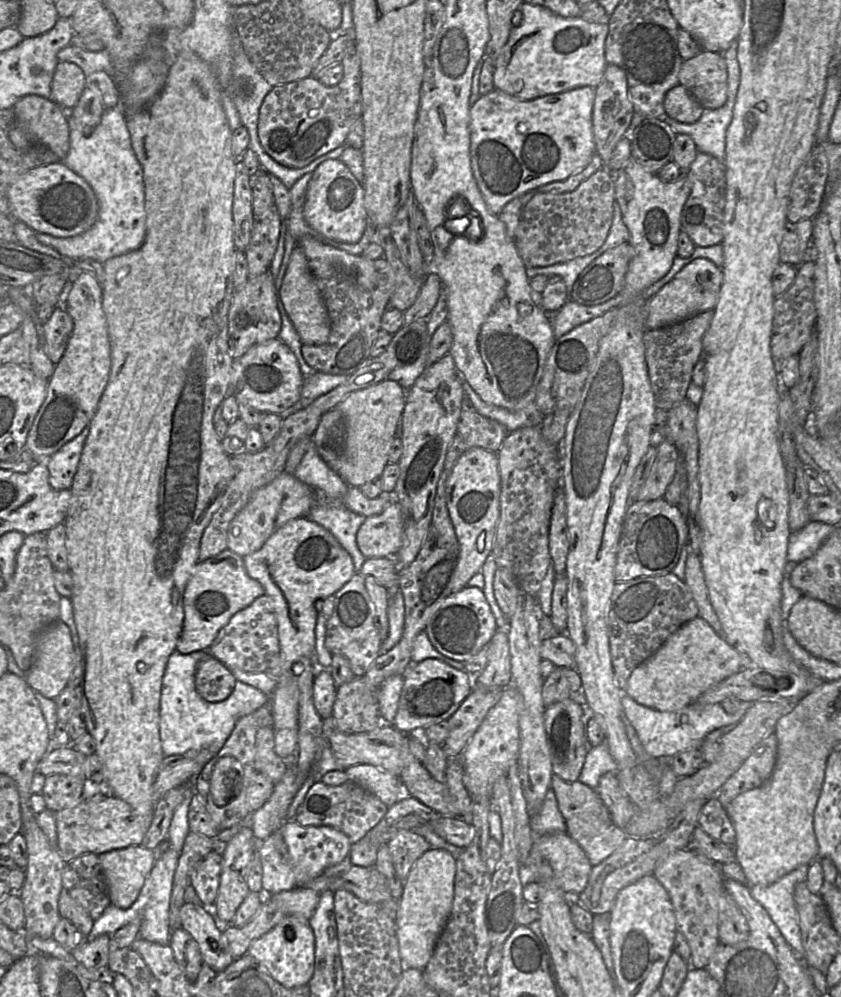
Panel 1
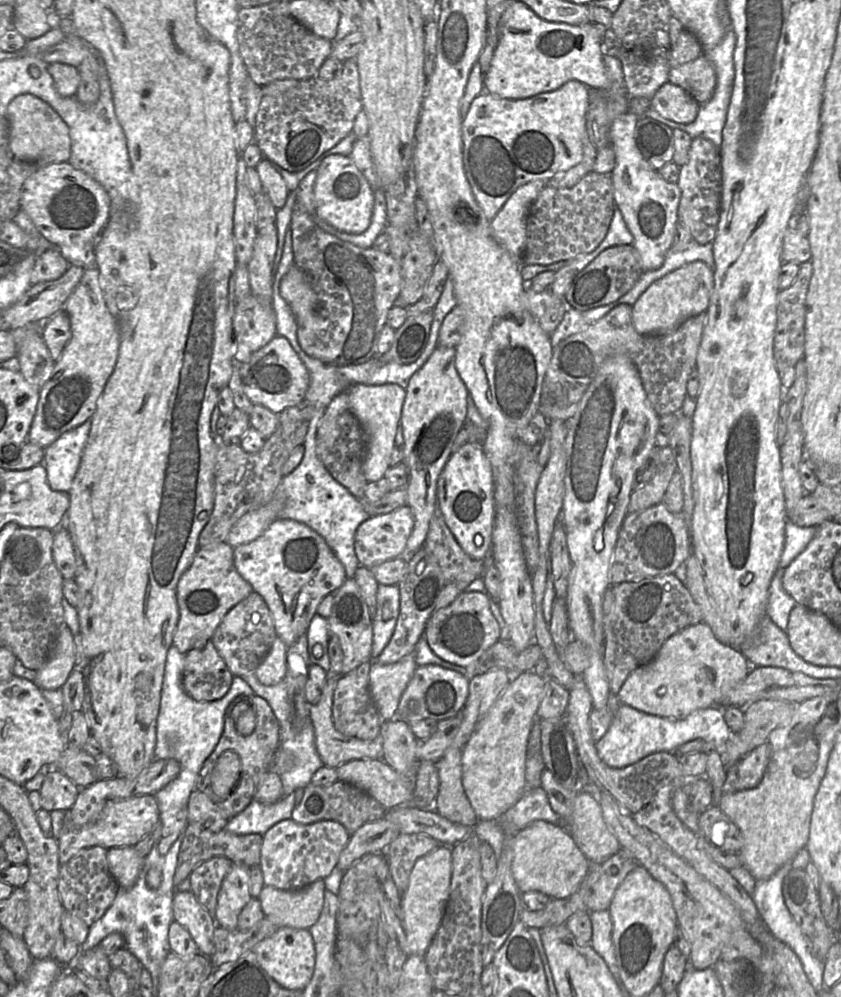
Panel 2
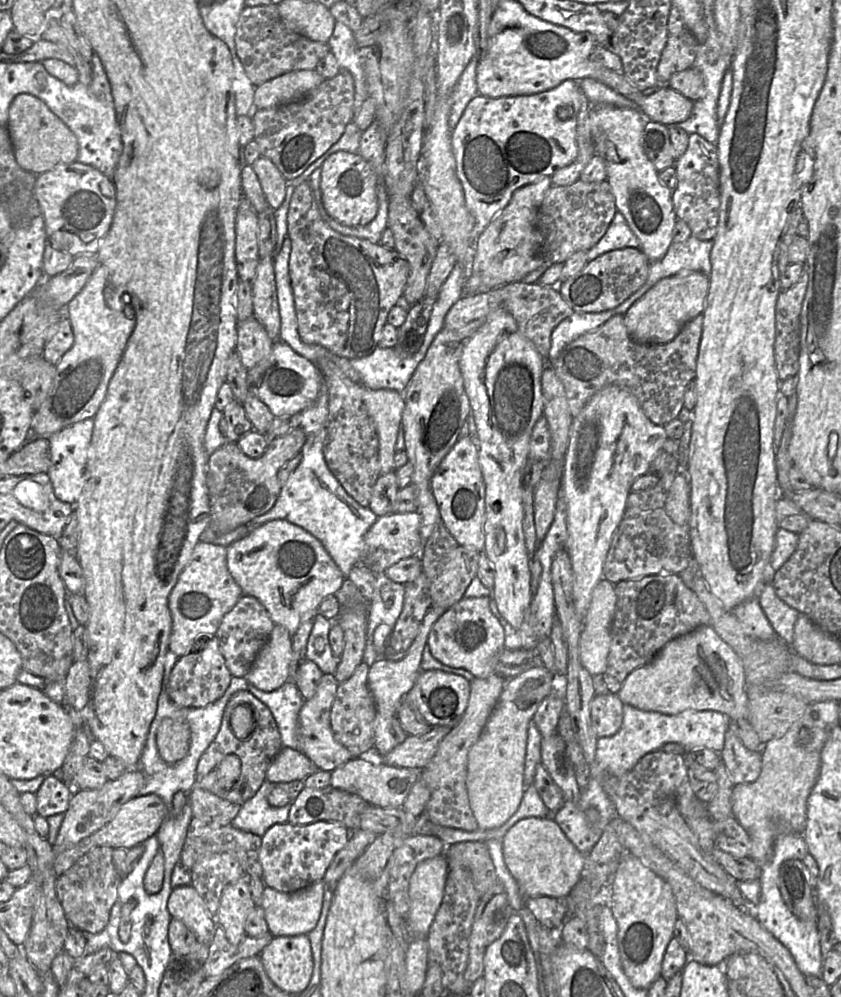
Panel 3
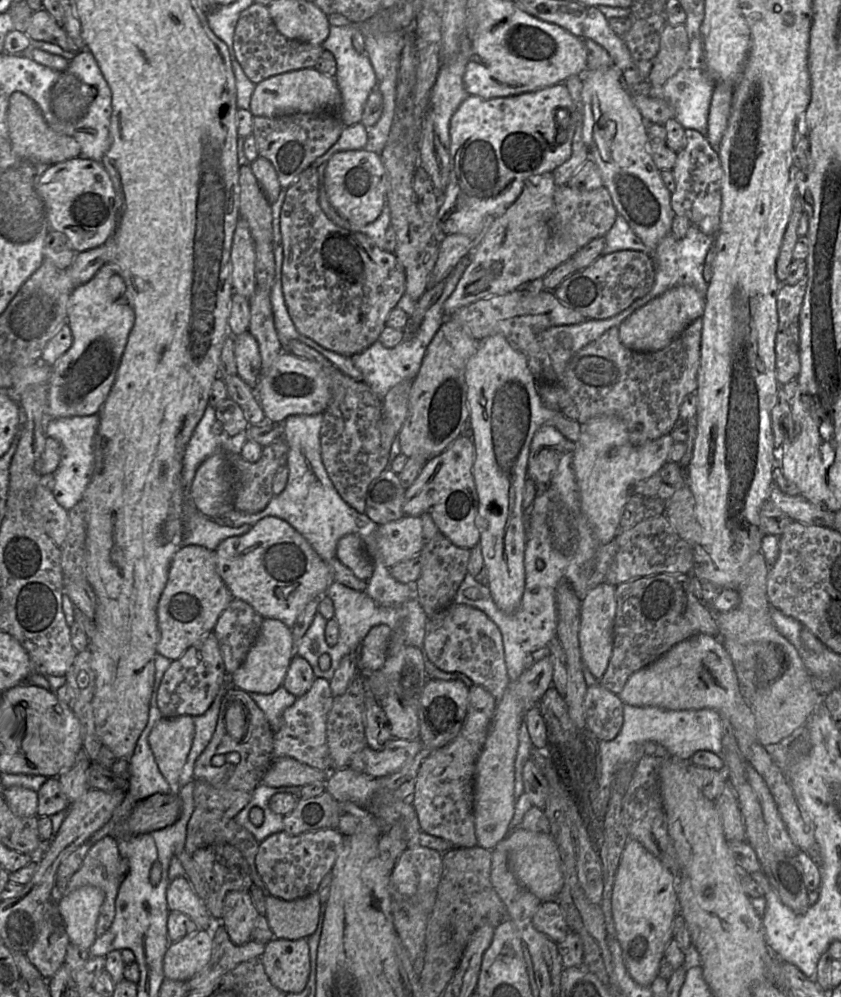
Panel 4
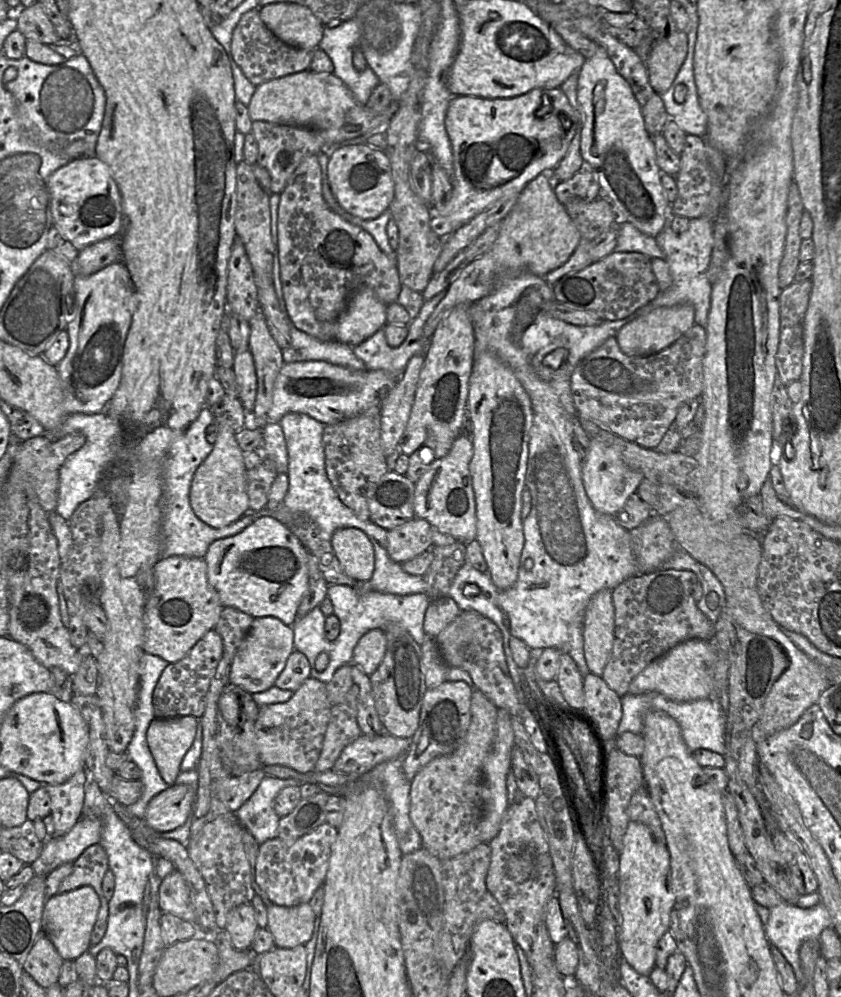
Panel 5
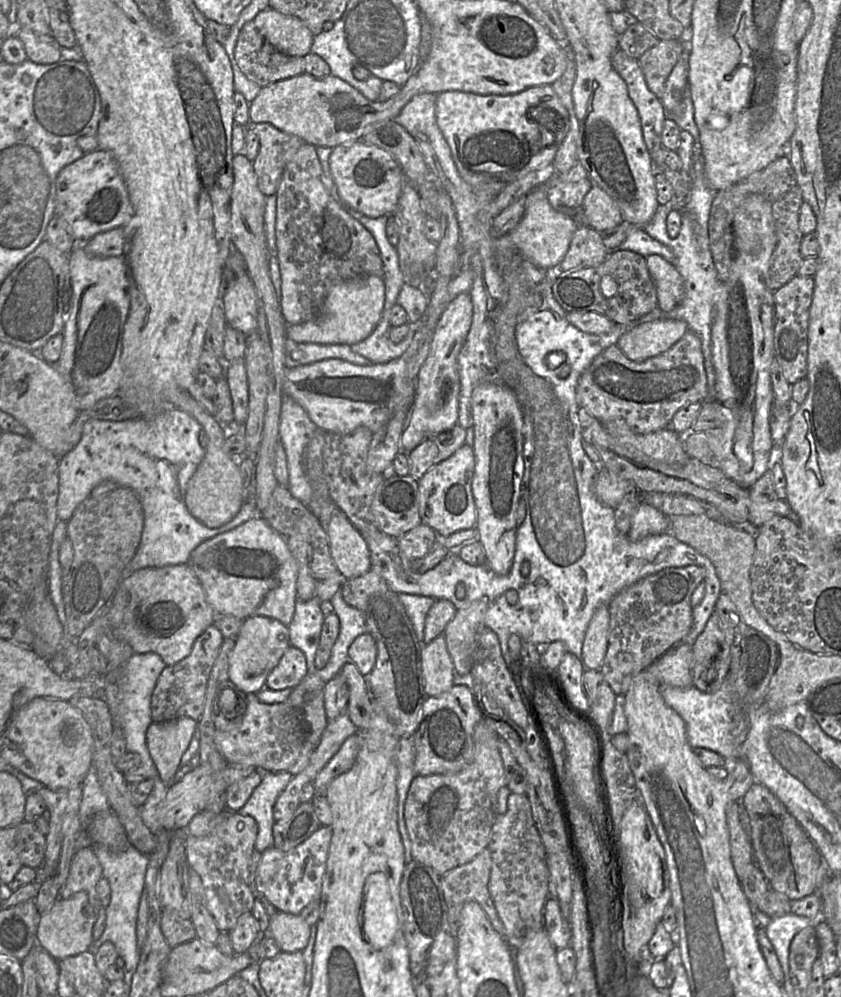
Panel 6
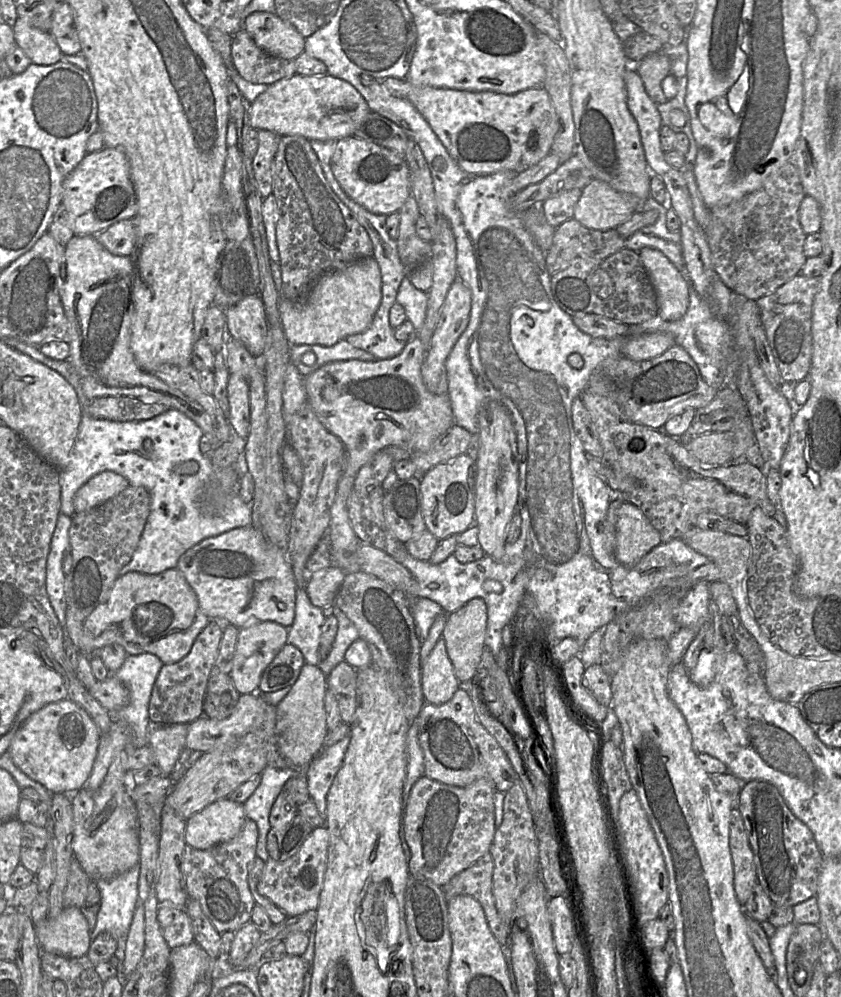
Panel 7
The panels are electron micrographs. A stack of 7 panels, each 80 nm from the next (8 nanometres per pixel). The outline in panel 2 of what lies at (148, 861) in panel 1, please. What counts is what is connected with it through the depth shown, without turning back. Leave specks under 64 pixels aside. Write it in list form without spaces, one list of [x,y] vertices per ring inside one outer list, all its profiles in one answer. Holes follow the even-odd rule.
[[[134,847],[110,848],[107,851],[109,869],[118,885],[122,889],[132,888],[143,868],[145,857],[141,857]]]

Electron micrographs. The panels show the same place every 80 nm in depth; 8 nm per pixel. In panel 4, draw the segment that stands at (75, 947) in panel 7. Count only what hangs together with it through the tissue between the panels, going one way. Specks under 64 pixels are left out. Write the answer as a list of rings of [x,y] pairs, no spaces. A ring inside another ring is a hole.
[[[83,886],[56,901],[71,944],[83,950],[92,946],[102,903],[103,893],[93,886]]]

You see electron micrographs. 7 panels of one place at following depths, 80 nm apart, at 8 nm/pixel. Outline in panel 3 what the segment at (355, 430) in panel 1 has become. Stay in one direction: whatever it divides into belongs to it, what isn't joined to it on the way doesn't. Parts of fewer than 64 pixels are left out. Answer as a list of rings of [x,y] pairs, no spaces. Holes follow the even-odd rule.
[[[366,388],[363,396],[379,440],[380,473],[394,471],[395,446],[405,406],[404,394],[390,389]]]

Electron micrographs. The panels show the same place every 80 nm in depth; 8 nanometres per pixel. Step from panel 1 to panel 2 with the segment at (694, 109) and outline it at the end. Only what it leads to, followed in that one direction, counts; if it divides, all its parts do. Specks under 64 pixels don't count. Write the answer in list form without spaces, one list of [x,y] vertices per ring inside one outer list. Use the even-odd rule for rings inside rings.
[[[664,83],[650,99],[650,108],[663,118],[678,122],[693,122],[699,111],[700,104],[678,85]]]

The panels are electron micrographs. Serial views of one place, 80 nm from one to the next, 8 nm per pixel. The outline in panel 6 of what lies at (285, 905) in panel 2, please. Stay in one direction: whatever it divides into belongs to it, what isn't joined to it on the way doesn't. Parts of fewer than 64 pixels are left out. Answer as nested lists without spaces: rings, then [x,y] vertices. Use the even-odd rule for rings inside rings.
[[[277,911],[269,917],[268,934],[283,952],[303,951],[307,946],[311,926],[299,915]]]

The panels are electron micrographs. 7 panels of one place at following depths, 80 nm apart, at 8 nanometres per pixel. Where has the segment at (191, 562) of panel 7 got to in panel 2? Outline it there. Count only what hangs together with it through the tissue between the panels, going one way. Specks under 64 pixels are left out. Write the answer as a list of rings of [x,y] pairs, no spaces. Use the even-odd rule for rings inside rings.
[[[276,519],[258,538],[256,538],[251,542],[234,547],[234,564],[240,575],[247,582],[249,582],[253,587],[253,590],[258,594],[260,594],[265,600],[269,610],[271,611],[277,636],[284,641],[284,643],[288,646],[288,648],[302,634],[307,633],[310,622],[313,616],[317,613],[317,608],[322,598],[329,593],[334,593],[337,589],[339,589],[342,586],[342,584],[347,579],[343,564],[333,553],[331,548],[326,543],[325,539],[306,524],[292,519]]]

